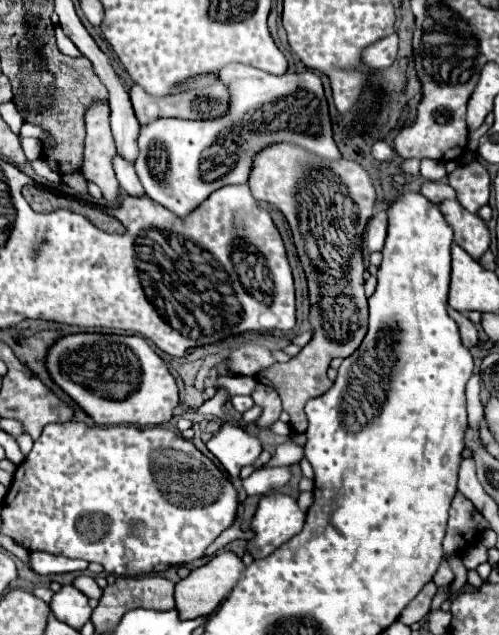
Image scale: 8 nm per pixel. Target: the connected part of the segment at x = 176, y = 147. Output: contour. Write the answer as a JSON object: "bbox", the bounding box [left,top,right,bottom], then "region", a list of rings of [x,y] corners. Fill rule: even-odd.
{"bbox":[135,64,341,216],"region":[[[229,64],[219,72],[219,80],[231,92],[231,110],[223,118],[201,120],[201,122],[179,120],[179,118],[161,118],[161,120],[153,120],[153,122],[141,126],[139,136],[137,136],[139,156],[135,160],[135,170],[145,188],[145,194],[151,200],[155,200],[157,204],[163,204],[177,216],[187,216],[211,192],[215,192],[227,184],[245,184],[249,178],[253,156],[257,154],[257,150],[261,150],[273,142],[293,142],[327,160],[341,158],[341,154],[333,142],[323,84],[315,72],[301,72],[301,74],[287,72],[283,76],[273,76],[273,74],[261,72],[253,66]],[[221,142],[231,146],[231,154],[203,154],[203,150],[207,150],[215,144],[221,144]]]}

